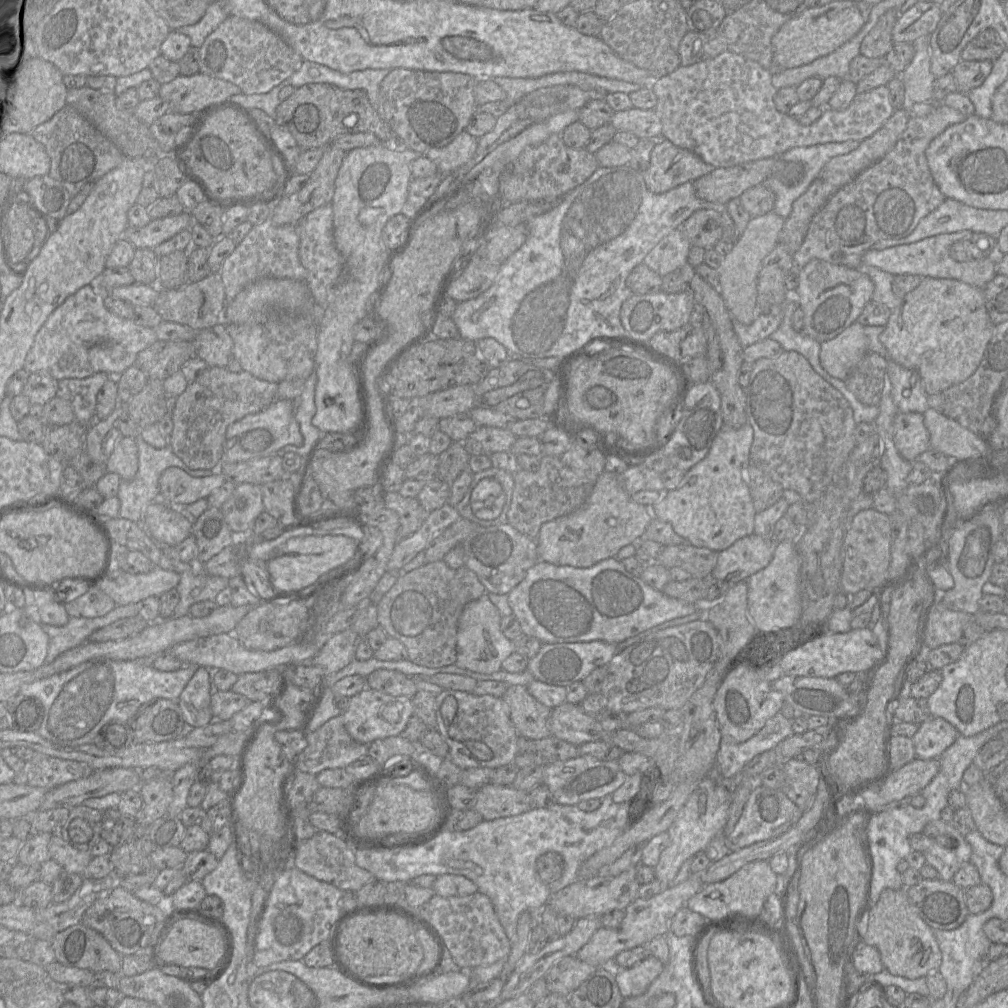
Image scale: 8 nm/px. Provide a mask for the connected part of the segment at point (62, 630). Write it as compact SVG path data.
M135 604L116 606L113 610L101 617L76 618L70 617L64 626L51 626L41 621L37 606L25 605L25 613L37 623L48 635L48 653L44 663L51 663L63 652L75 648L88 640L88 637L104 626L123 618L137 615Z

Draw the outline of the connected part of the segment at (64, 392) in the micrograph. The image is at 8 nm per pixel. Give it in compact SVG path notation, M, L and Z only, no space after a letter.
M100 372L84 379L62 379L56 396L71 404L76 422L89 427L96 420L97 395L111 378L116 377Z

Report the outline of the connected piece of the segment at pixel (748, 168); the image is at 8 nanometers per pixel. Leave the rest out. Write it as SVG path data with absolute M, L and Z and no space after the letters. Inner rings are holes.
M770 157L751 161L727 168L714 168L710 173L693 181L698 198L713 204L724 204L739 196L746 190L762 184L768 178L777 178L786 185L796 185L804 175L804 166L798 162L789 162L780 157Z

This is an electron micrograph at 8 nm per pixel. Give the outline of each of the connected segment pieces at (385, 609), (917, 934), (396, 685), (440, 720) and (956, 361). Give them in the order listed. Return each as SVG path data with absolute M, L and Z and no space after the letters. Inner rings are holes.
M443 560L426 563L405 575L401 575L393 587L377 604L379 625L389 637L398 639L407 648L409 660L428 668L439 668L455 664L457 660L458 620L465 605L485 594L486 588L476 573L462 566L450 568Z
M887 888L881 892L868 914L863 943L879 951L884 968L892 975L907 979L926 977L938 971L942 961L933 929L922 919L906 889Z
M377 669L366 677L366 686L392 696L413 698L418 689L416 682L397 670Z
M445 689L436 696L437 730L449 746L449 758L461 769L496 769L514 761L518 732L502 698Z
M922 277L920 284L906 294L899 306L891 311L879 340L886 348L888 358L917 371L927 395L932 395L962 383L976 371L992 338L994 327L986 308L983 288L955 279Z

